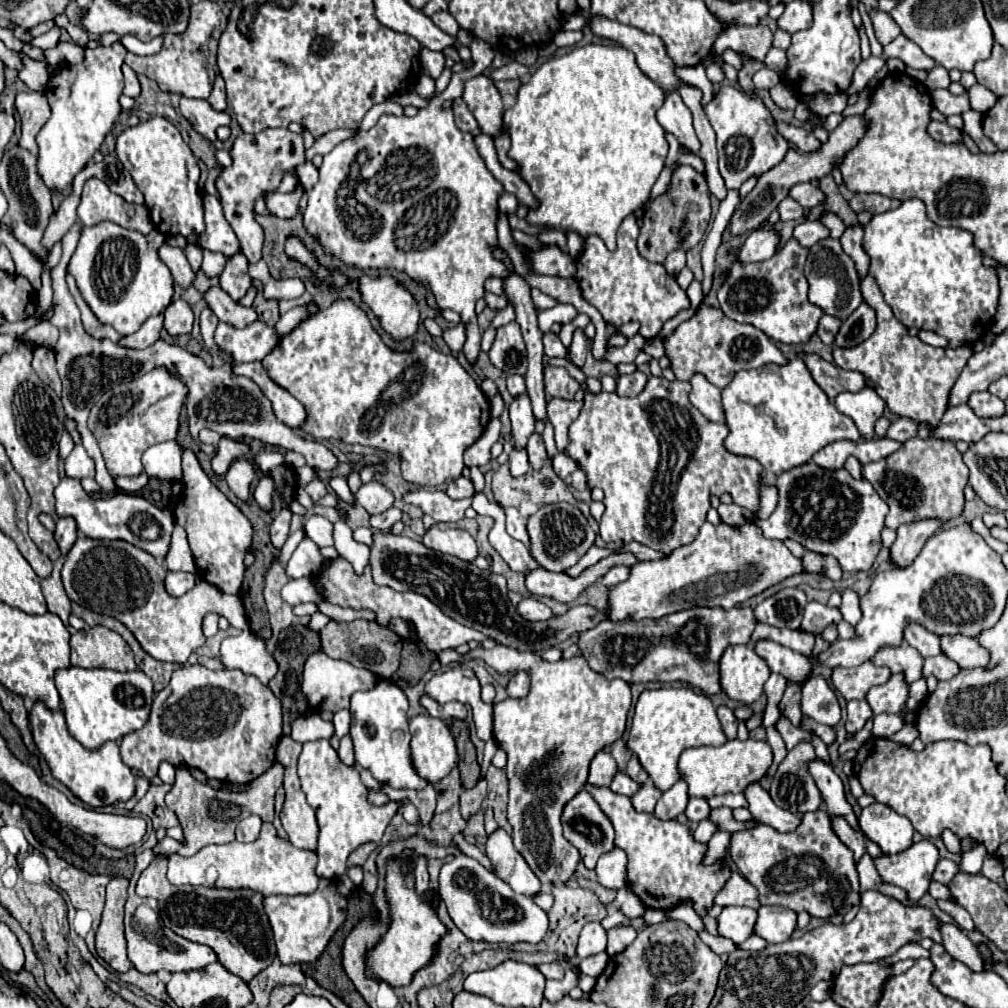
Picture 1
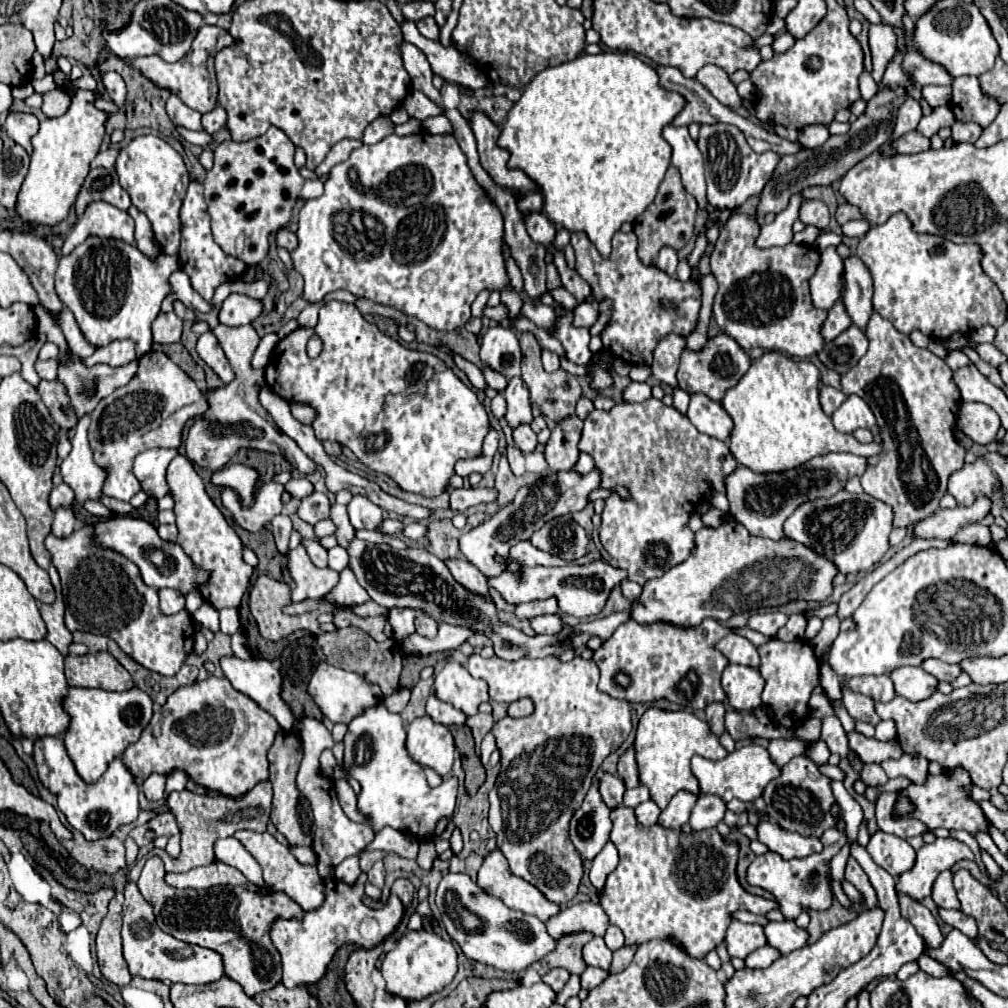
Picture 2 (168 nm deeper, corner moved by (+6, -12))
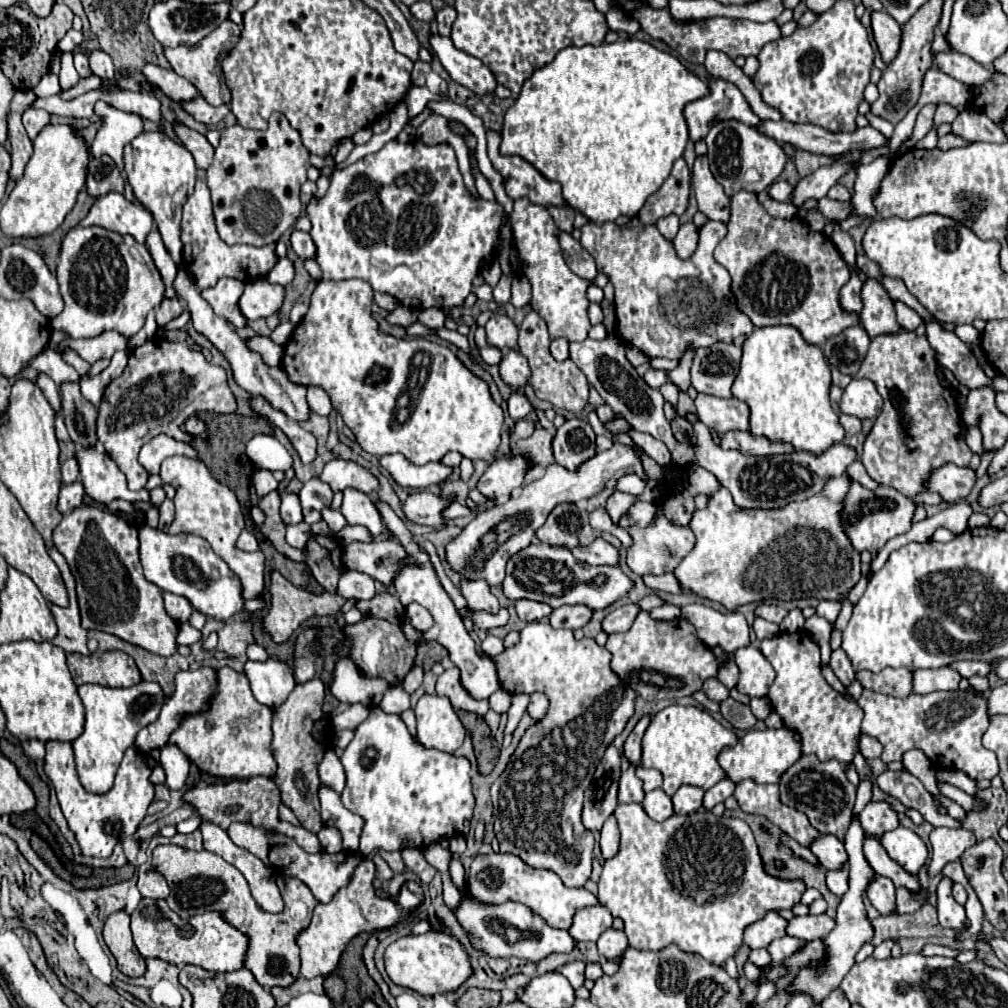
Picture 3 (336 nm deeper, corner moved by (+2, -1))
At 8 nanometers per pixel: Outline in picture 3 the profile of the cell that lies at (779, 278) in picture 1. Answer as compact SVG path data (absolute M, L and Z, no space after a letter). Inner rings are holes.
M737 192L731 198L731 216L727 220L727 236L715 250L715 260L731 274L731 292L737 308L749 316L755 328L763 326L793 326L805 342L823 346L831 336L857 324L857 314L845 314L839 306L839 288L849 280L849 268L829 236L813 232L801 218L779 220L765 212L753 192Z

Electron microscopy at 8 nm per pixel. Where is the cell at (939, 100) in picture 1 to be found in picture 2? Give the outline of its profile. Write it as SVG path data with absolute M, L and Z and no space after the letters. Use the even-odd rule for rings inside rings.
M957 77L953 81L951 111L957 121L973 121L981 127L989 127L999 109L1001 103L981 89L977 77Z

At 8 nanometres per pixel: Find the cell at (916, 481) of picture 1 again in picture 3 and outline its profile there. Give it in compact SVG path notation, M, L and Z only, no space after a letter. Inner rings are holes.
M901 328L897 334L879 334L871 338L869 352L855 374L855 378L869 378L877 392L883 398L883 410L875 420L875 426L871 434L865 440L861 462L867 470L867 474L883 486L891 486L905 494L907 498L915 498L917 494L927 492L927 478L933 470L953 462L957 466L969 466L973 452L969 450L965 436L961 432L961 416L959 416L959 402L953 392L953 388L945 388L939 382L937 376L937 356L931 348L927 336L917 336L915 332L909 332Z

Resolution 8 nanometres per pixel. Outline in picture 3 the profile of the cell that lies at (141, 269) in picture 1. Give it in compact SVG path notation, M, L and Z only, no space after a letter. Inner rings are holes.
M75 226L65 236L57 264L57 280L65 310L53 320L53 328L65 330L71 338L95 338L107 330L133 336L143 328L147 312L165 294L165 284L145 244L139 244L133 236L117 234L101 226Z

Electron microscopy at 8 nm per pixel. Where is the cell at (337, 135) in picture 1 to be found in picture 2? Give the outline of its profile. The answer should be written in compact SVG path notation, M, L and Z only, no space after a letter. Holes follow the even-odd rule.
M343 139L343 141L339 141L337 145L333 145L333 147L331 147L329 155L327 155L327 157L325 157L325 161L315 169L315 173L317 173L319 177L327 175L327 173L329 173L329 169L331 169L333 165L337 165L337 163L345 161L345 159L351 155L351 151L353 151L353 149L359 149L361 145L363 145L363 141L353 141L353 139Z

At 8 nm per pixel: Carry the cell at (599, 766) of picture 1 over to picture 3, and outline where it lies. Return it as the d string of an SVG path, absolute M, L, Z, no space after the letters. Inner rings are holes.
M629 766L619 780L619 802L641 802L645 796L641 780L635 776L635 768Z

